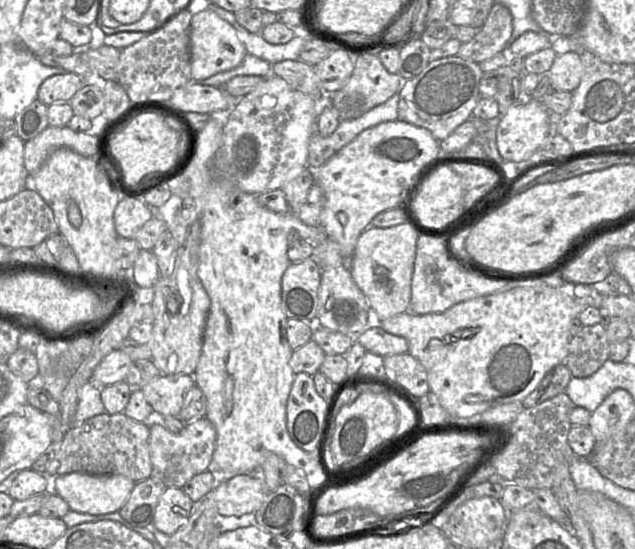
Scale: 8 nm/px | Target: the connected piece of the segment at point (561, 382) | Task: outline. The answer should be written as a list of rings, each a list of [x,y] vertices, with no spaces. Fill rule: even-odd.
[[[565,363],[556,365],[522,401],[524,408],[536,406],[565,391],[571,379],[571,372]]]

